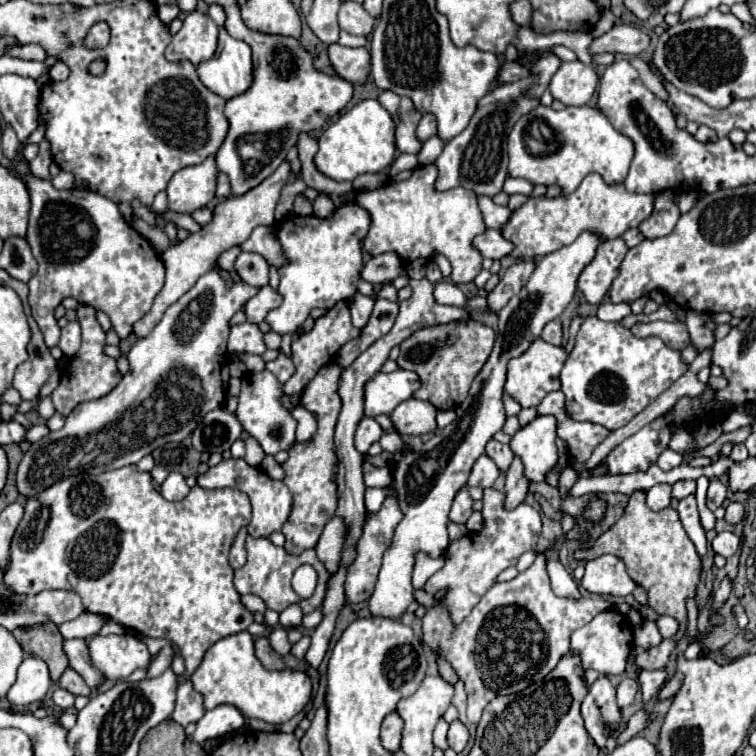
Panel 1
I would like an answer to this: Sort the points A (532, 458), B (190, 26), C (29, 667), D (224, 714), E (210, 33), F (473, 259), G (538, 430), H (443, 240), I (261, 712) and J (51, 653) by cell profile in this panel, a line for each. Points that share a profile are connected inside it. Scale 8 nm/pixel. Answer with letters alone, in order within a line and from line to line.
A G
B E
C
D
F H
I
J

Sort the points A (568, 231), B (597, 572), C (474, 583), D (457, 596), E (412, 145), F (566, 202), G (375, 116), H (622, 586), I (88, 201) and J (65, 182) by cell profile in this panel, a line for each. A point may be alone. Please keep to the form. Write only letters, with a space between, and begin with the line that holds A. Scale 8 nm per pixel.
A F
B H
C D
E
G
I
J

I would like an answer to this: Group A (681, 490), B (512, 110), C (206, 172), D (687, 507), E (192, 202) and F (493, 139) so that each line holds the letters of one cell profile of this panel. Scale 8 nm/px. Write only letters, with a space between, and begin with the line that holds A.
A
B F
C E
D

